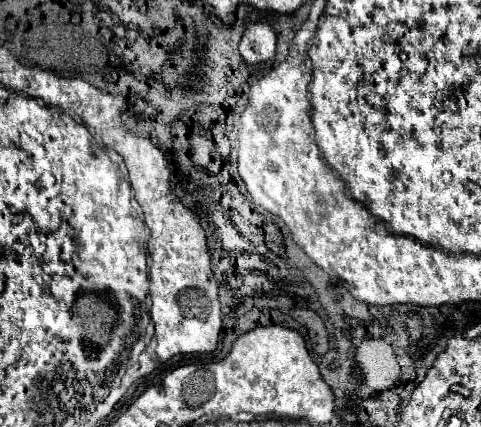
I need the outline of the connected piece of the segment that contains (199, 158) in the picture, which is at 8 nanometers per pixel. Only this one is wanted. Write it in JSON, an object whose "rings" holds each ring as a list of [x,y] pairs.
{"rings":[[[195,134],[193,136],[193,160],[197,166],[207,166],[209,160],[211,160],[211,142],[203,136],[203,134]]]}

